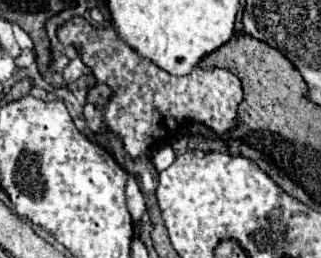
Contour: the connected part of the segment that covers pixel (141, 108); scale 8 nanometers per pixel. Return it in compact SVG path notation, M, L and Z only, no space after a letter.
M73 17L69 19L65 25L61 25L57 29L57 37L63 45L73 45L83 63L93 71L97 83L105 83L113 89L113 95L109 97L107 105L85 105L85 119L87 125L95 131L95 133L105 133L111 131L115 133L121 141L123 141L123 149L133 157L139 159L145 155L145 151L156 142L170 138L178 133L187 123L203 123L209 129L213 129L217 135L223 135L227 131L231 131L235 127L235 117L237 117L237 109L239 103L243 101L243 87L237 75L233 75L227 69L201 69L195 67L189 75L183 77L173 77L161 69L157 69L151 61L141 59L129 45L125 45L117 33L113 29L105 29L105 27L95 27L91 25L85 17Z

